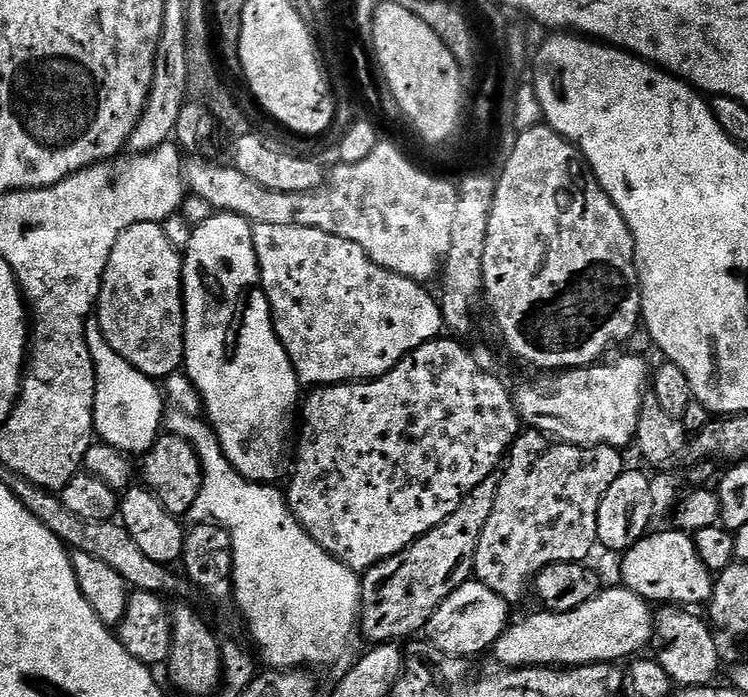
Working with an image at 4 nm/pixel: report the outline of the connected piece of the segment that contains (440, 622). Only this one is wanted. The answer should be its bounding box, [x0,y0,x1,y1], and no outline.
[426,578,510,658]

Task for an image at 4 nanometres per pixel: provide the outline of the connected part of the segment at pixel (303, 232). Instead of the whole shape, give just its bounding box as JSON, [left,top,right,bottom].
[252,224,444,386]

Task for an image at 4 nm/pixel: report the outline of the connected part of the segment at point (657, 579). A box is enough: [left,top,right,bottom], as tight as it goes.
[619,532,714,610]

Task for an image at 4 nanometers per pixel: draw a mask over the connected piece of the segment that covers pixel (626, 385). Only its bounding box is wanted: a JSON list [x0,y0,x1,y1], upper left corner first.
[514,354,650,450]

